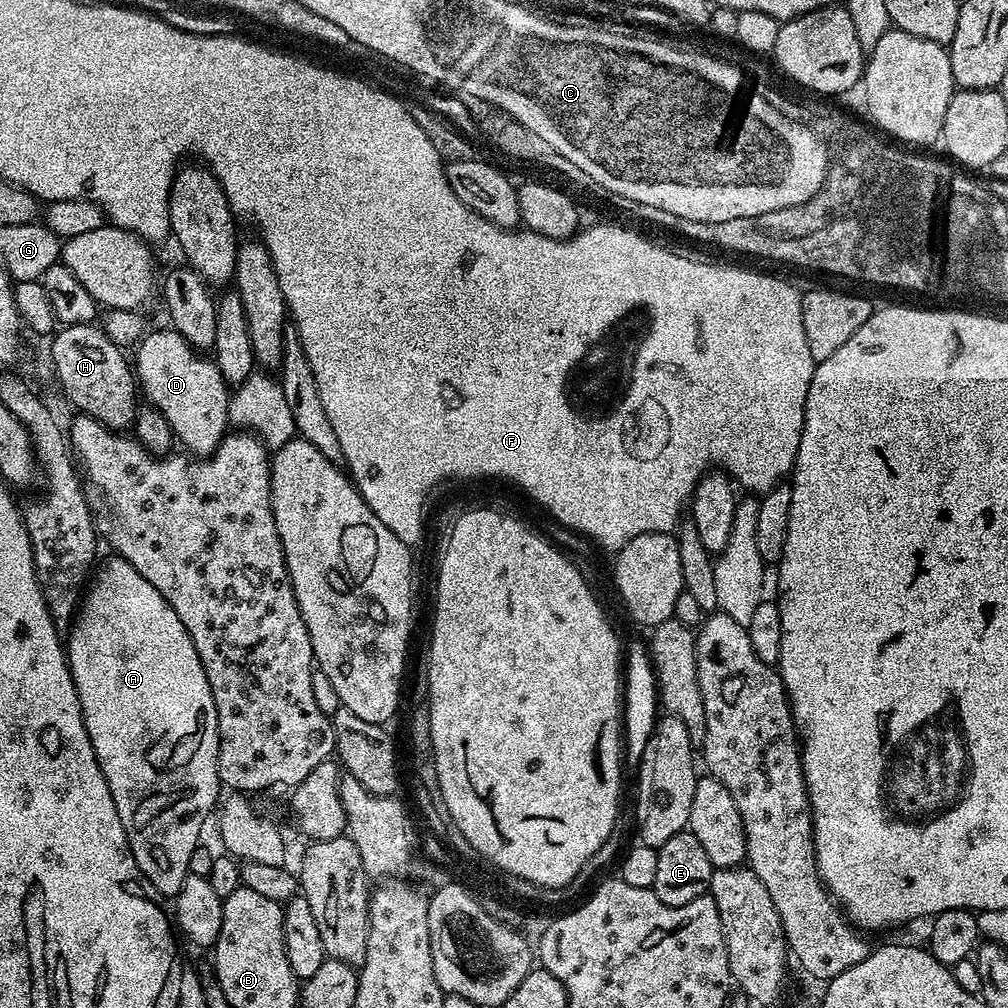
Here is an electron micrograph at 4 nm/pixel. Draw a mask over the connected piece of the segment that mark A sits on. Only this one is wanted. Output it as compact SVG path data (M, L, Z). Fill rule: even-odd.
M119 558L111 559L104 565L101 563L95 569L78 605L78 611L71 621L72 633L66 636L68 669L72 671L74 684L78 690L84 725L90 742L94 746L94 754L98 758L102 774L110 786L114 806L118 806L118 818L122 818L122 826L128 834L128 845L134 854L134 862L138 862L138 870L142 870L144 877L156 887L157 893L161 897L174 898L182 890L182 882L186 882L186 878L190 874L188 871L190 854L194 854L194 850L201 847L200 831L204 828L204 819L211 814L215 804L217 807L222 796L220 767L218 766L218 746L220 745L218 714L214 706L210 682L206 678L206 670L198 658L198 650L194 650L194 642L190 638L190 634L186 630L186 626L182 626L182 622L170 606L170 602L166 602L166 598L162 598L162 594L158 594L158 590L154 590L154 586L150 586L150 582L146 582L146 578L142 578L142 574L130 562Z

